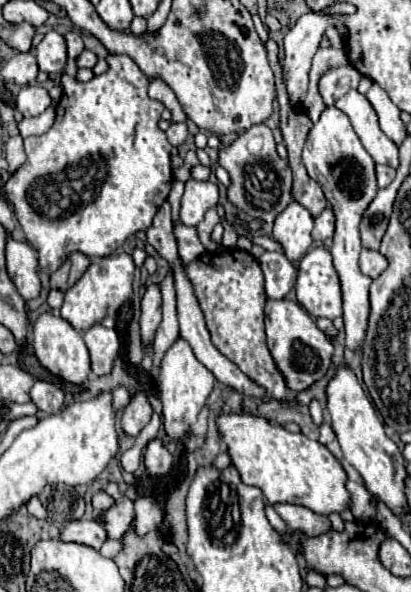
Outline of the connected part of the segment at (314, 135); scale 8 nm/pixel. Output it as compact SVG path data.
M324 110L320 114L320 120L312 126L306 138L302 160L308 170L308 176L320 184L336 216L336 232L334 232L334 244L330 248L330 254L334 258L334 268L342 284L346 348L360 352L364 336L366 336L368 316L370 316L368 288L372 284L372 278L366 278L358 268L358 254L362 248L358 226L360 226L362 214L366 212L366 206L374 200L374 194L378 192L376 164L372 156L364 150L348 116L342 110Z

